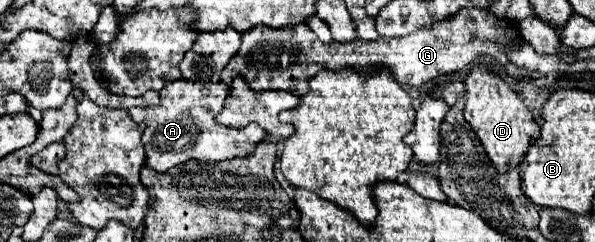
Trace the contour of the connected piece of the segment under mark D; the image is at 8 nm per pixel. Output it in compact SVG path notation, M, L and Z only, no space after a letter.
M475 67L465 79L465 109L463 115L467 123L477 133L481 145L485 147L487 157L499 173L507 173L519 167L539 135L539 125L533 119L531 111L525 107L523 99L509 89L509 85L487 67Z

